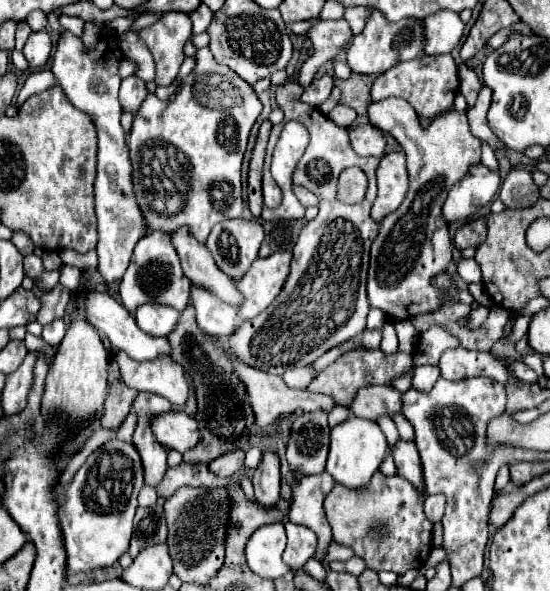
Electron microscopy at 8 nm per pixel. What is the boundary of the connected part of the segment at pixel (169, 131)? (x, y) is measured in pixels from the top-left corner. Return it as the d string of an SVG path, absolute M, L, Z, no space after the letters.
M209 47L197 51L197 67L183 79L175 97L161 101L151 93L147 95L127 135L129 159L133 167L133 191L145 219L145 235L153 231L173 235L181 227L187 227L199 243L205 243L215 223L241 217L241 161L249 131L259 113L261 101L251 91L251 85L229 71L229 67L219 65Z

